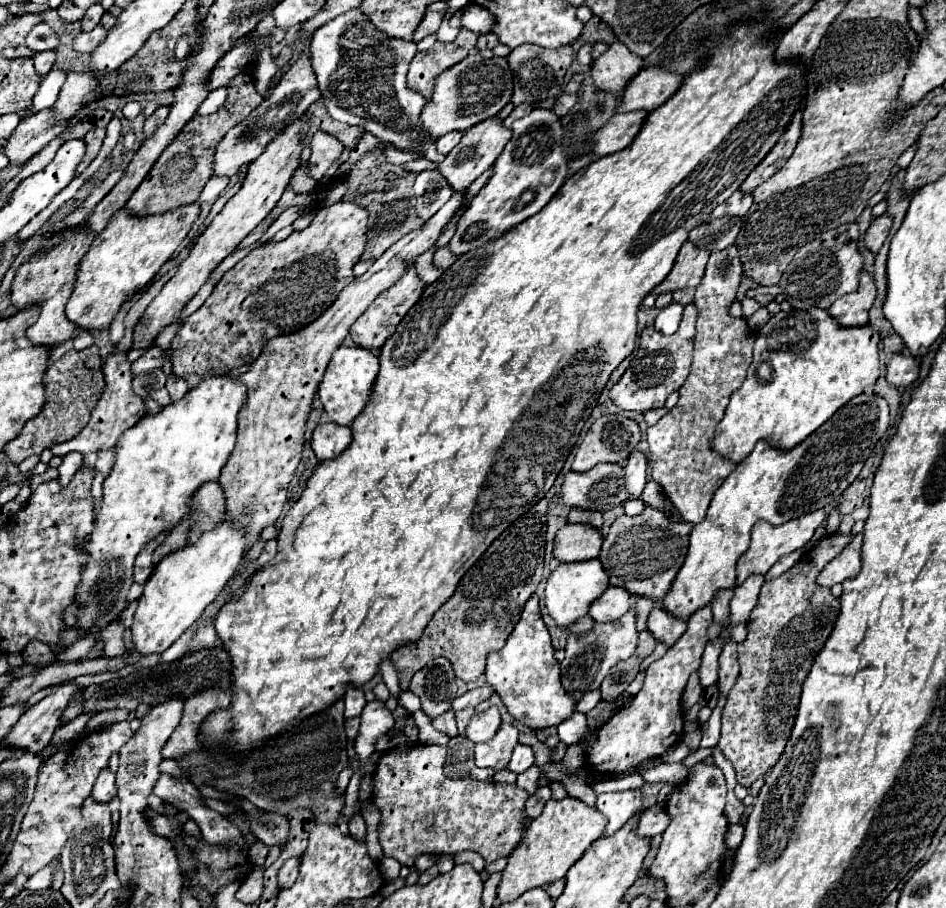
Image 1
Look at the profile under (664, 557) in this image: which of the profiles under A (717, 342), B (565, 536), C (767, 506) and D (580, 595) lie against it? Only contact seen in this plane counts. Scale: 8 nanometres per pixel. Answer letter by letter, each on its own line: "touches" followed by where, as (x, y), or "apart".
A: touches (687, 521)
B: touches (600, 547)
C: touches (681, 564)
D: touches (605, 570)

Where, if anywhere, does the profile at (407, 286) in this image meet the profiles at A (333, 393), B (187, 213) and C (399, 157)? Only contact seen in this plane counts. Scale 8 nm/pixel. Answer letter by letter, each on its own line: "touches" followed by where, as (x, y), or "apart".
A: touches (367, 348)
B: apart
C: apart

